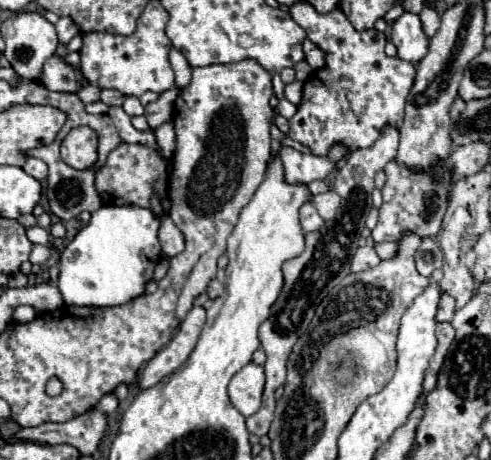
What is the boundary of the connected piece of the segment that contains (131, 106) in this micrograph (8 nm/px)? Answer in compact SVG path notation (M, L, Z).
M128 96L128 98L124 100L122 108L124 108L124 112L126 112L128 116L140 116L140 114L144 112L144 106L140 104L140 100L138 100L136 96Z

